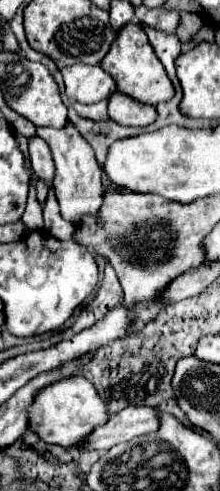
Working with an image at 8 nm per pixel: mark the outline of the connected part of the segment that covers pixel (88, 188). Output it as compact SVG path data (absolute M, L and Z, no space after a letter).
M69 123L63 129L49 129L49 127L39 127L37 135L45 139L51 147L53 159L55 159L55 195L61 207L61 217L69 221L71 225L79 227L81 219L85 215L97 215L101 205L103 205L103 171L97 165L95 153L91 151L91 145L77 133L73 123Z

